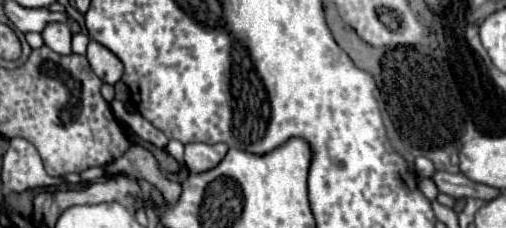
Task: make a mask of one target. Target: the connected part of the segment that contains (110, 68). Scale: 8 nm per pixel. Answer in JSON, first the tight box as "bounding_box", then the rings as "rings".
{"bounding_box":[86,42,124,84],"rings":[[[90,42],[88,44],[88,52],[86,52],[86,58],[94,70],[94,74],[106,82],[106,84],[116,84],[120,78],[122,78],[122,70],[124,66],[120,64],[120,60],[108,50],[104,48],[102,44],[98,42]]]}

